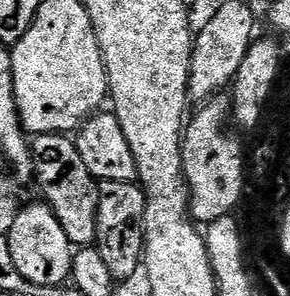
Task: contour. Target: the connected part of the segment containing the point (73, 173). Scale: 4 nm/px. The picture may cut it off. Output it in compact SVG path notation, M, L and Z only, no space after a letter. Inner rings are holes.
M69 134L36 135L32 139L32 163L38 167L45 202L56 213L60 229L75 248L89 247L98 238L98 188L99 180L88 173L88 165L80 158L77 142Z

